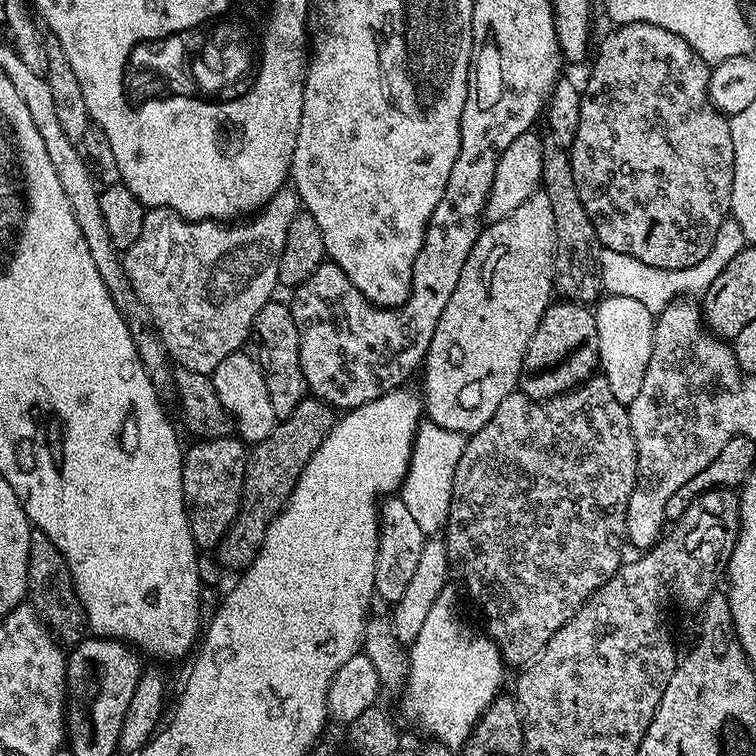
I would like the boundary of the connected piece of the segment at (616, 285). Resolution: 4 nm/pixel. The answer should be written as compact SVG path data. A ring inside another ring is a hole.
M725 218L710 254L694 266L666 270L665 268L646 266L642 262L638 262L638 258L630 258L630 254L618 254L604 250L601 251L600 260L598 259L598 275L603 291L607 295L635 298L636 301L642 302L642 306L646 306L646 310L650 310L653 314L659 314L673 300L683 297L685 294L692 294L688 292L698 291L697 293L699 293L701 290L707 290L714 282L714 278L718 278L718 274L722 274L722 270L726 266L730 266L732 259L745 246L746 241L738 222L731 218Z

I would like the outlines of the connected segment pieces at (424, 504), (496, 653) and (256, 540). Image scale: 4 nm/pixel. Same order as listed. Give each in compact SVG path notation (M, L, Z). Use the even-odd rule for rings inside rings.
M425 419L416 430L416 440L412 443L412 457L404 483L399 485L398 498L406 502L414 522L422 526L426 534L440 534L450 514L451 490L454 488L454 470L462 457L466 436L463 432L446 430L433 420Z
M446 586L434 598L430 615L407 653L408 674L402 688L404 712L426 735L432 736L428 738L453 750L467 744L473 726L493 704L504 680L506 665L500 649L495 640L484 636L468 632L456 605L456 592Z
M305 398L294 410L294 414L283 417L270 435L247 453L240 508L214 549L215 559L224 568L243 570L256 557L270 522L284 509L284 503L290 498L306 462L310 462L314 450L326 438L333 423L334 409L331 404L315 398Z

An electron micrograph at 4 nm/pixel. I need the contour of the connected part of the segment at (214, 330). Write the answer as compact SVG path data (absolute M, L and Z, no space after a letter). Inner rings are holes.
M285 186L279 192L272 195L270 203L264 205L259 212L255 213L247 222L217 222L214 220L186 220L169 208L149 208L145 211L142 218L142 232L129 248L123 249L122 263L124 265L124 279L127 287L132 288L132 292L138 299L144 303L144 308L148 311L148 316L152 319L151 327L154 329L160 341L164 344L164 349L168 352L169 357L179 367L195 372L211 374L218 362L230 354L241 351L249 343L252 334L252 323L254 314L262 310L269 300L273 299L275 288L278 288L280 279L280 259L282 258L282 246L286 244L286 230L290 228L290 222L296 217L297 212L301 211L302 205L299 196L291 187Z

